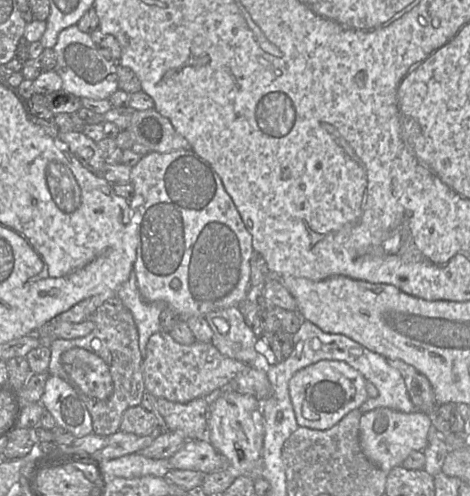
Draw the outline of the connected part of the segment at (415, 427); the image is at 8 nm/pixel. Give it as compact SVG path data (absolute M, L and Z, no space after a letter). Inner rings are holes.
M390 408L368 411L360 419L360 445L365 456L385 472L403 461L413 451L423 451L428 444L431 429L430 414L421 411L405 413Z

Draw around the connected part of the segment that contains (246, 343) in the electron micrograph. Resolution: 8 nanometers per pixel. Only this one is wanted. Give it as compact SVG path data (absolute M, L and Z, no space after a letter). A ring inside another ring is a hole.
M236 307L208 313L205 316L213 332L212 344L218 351L252 367L258 355L255 345L258 337L246 324Z

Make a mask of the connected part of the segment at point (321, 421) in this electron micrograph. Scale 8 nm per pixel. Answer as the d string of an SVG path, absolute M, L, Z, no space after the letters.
M321 360L296 372L289 381L289 395L300 427L327 430L368 398L366 379L344 361Z

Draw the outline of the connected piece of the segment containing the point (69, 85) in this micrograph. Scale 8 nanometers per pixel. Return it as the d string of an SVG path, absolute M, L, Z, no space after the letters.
M77 25L62 30L53 47L56 55L54 70L62 79L62 90L79 98L108 99L118 87L117 65L115 60L107 60L99 51L90 37L82 32Z

